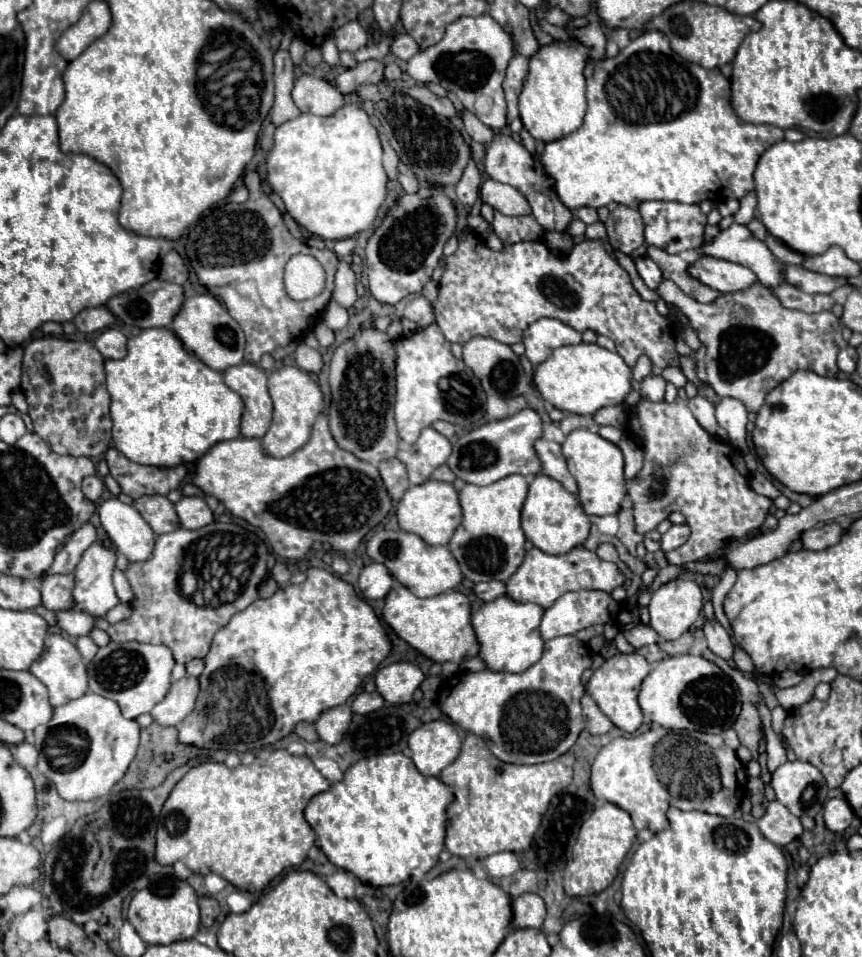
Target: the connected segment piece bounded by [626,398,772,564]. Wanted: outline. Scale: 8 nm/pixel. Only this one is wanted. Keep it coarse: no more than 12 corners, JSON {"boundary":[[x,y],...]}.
{"boundary":[[642,398],[628,484],[638,534],[690,526],[670,564],[760,530],[772,500],[684,400]]}

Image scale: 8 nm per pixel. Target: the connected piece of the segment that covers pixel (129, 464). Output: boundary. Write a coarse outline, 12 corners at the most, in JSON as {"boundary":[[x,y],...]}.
{"boundary":[[116,448],[104,454],[122,492],[168,494],[188,474],[168,470],[140,466]]}

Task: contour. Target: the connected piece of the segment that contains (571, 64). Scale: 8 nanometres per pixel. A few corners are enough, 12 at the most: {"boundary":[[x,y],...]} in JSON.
{"boundary":[[574,36],[540,46],[518,96],[540,142],[586,114],[590,48]]}

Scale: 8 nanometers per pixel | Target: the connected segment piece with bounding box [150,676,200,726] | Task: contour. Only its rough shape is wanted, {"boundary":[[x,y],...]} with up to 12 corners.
{"boundary":[[194,676],[172,682],[152,708],[160,726],[178,726],[192,712]]}

